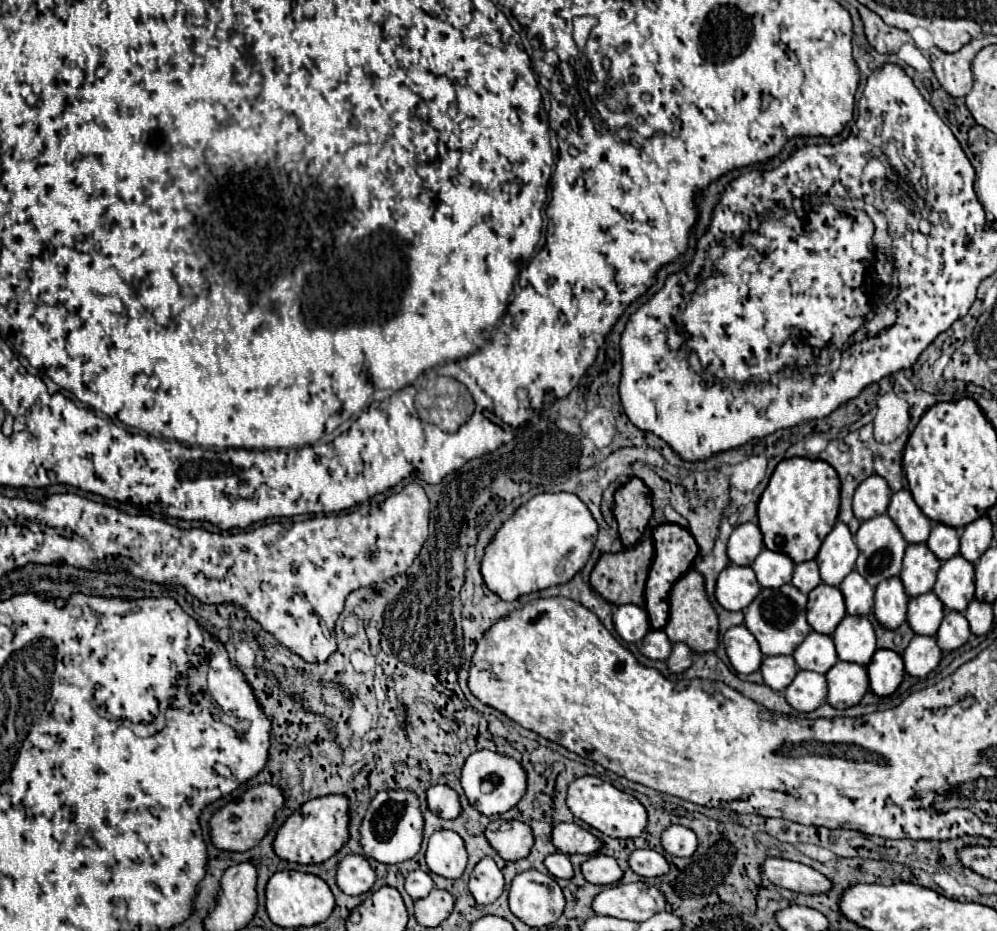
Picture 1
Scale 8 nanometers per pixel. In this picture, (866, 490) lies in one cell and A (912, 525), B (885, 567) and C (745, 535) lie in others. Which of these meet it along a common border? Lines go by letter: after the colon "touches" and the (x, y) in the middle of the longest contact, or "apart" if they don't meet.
A: touches (888, 503)
B: touches (872, 518)
C: apart

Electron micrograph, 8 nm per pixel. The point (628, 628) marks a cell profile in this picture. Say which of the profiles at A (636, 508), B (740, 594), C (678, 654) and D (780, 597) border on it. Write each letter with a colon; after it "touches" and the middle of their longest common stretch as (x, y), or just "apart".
A: apart
B: apart
C: apart
D: apart

